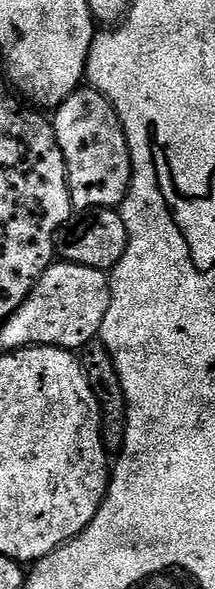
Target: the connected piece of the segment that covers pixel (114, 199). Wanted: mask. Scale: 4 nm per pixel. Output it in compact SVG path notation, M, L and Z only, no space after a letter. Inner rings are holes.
M81 87L54 110L51 122L68 168L73 210L123 206L132 182L132 156L116 108L97 89Z

